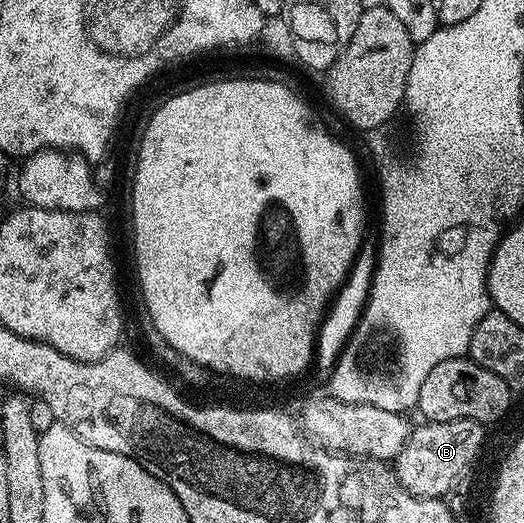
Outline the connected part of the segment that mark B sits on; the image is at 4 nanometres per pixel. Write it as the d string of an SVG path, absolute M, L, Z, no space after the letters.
M452 420L451 422L421 422L409 433L403 450L395 461L397 481L413 496L444 498L449 491L462 483L465 471L481 452L486 429L475 420Z

